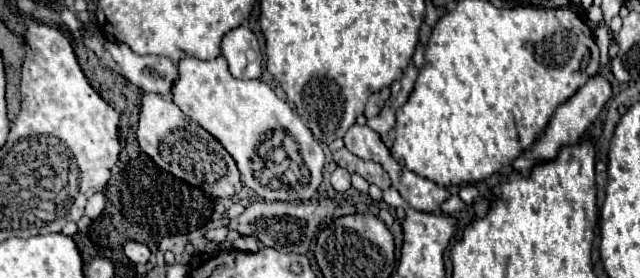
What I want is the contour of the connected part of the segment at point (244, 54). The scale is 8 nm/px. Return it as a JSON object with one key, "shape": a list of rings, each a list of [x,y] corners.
{"shape":[[[233,28],[223,36],[221,52],[229,62],[229,70],[235,78],[249,80],[261,76],[261,48],[255,34],[249,28]]]}

